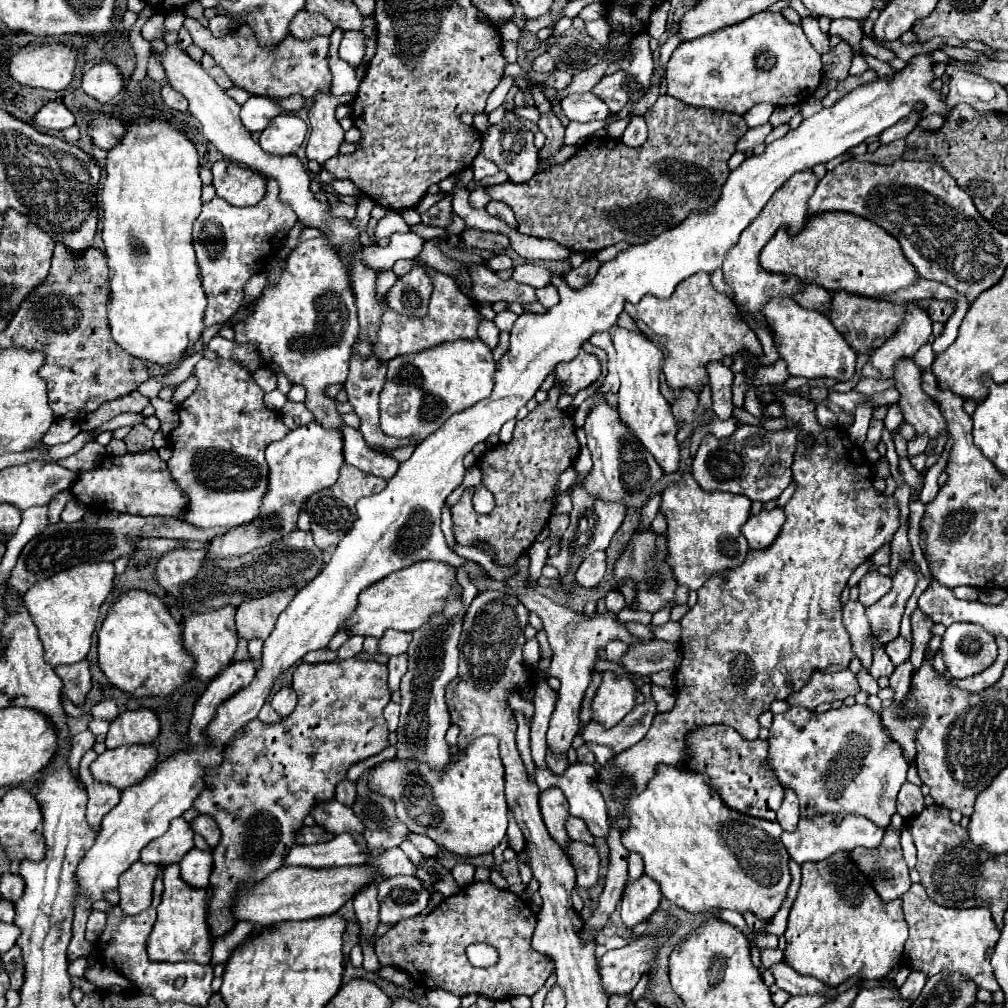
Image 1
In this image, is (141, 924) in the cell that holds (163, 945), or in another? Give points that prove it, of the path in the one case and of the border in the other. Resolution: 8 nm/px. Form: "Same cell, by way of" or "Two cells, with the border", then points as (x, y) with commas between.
Two cells, with the border (157, 908), (156, 922), (154, 922), (154, 927), (146, 942), (148, 958), (154, 962), (176, 963), (194, 961), (198, 962), (198, 964), (209, 965)

